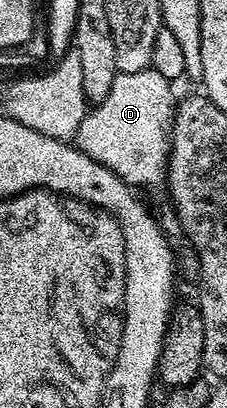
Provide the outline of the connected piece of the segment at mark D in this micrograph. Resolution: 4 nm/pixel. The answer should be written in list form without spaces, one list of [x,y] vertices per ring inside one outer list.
[[[152,69],[117,74],[111,93],[107,93],[101,103],[86,110],[75,145],[84,155],[111,168],[134,188],[153,183],[160,175],[162,178],[163,159],[157,156],[157,143],[168,144],[175,110],[175,98],[169,87],[172,87],[170,80]]]

